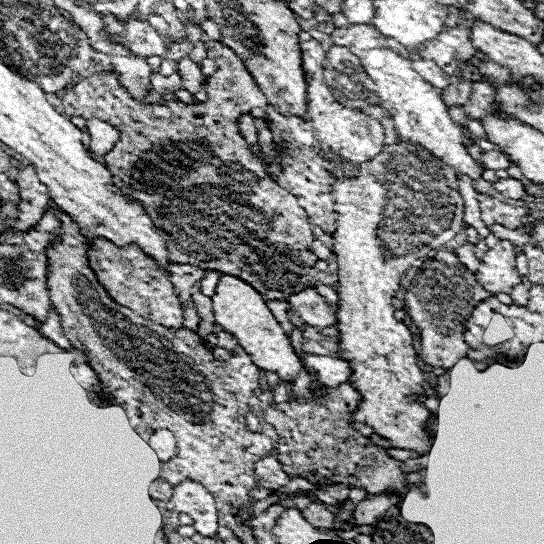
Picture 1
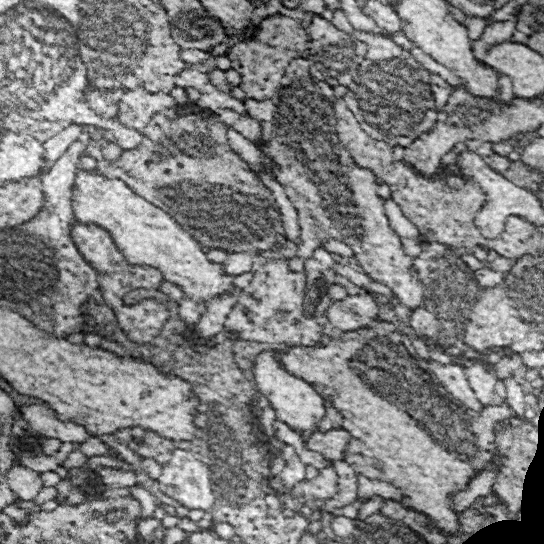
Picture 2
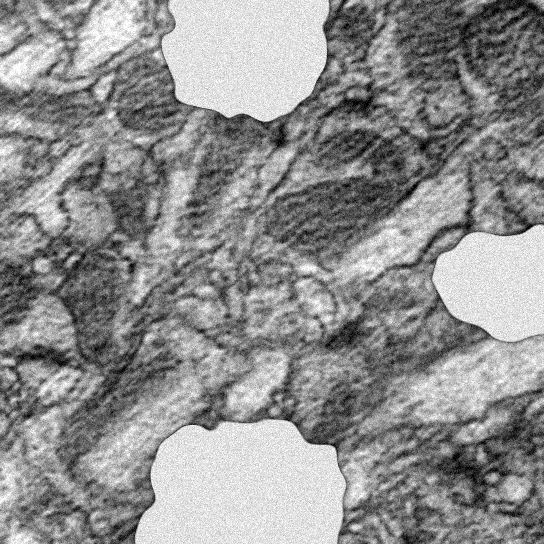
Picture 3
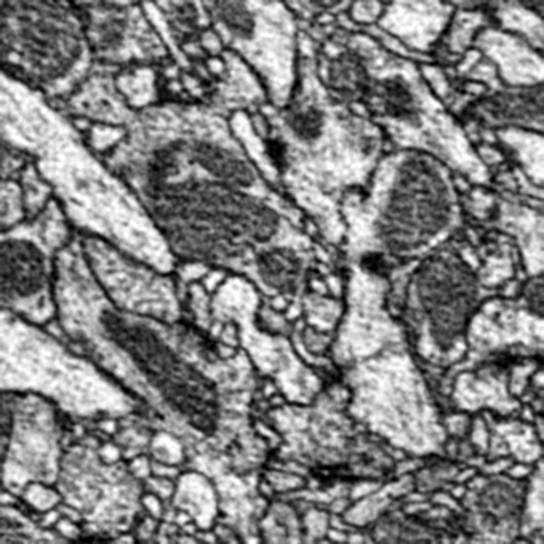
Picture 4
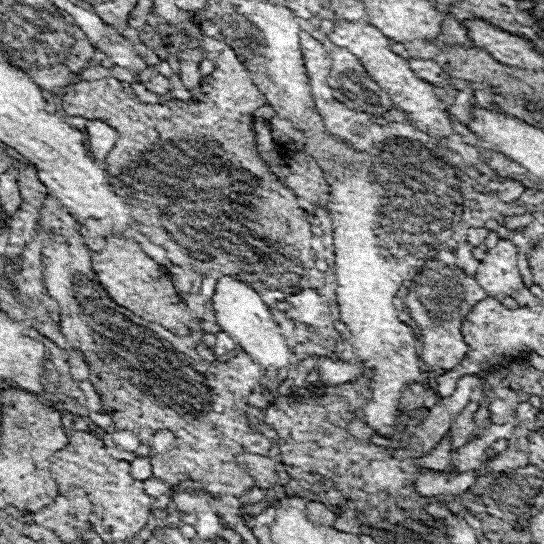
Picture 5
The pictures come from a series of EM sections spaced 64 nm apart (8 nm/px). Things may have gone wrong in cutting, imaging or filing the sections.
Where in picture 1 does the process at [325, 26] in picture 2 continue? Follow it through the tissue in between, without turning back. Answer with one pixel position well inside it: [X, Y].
[337, 54]

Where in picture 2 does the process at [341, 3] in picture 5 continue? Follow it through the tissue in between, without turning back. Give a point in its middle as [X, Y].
[385, 17]

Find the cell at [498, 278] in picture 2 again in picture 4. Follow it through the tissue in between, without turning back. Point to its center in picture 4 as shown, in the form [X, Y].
[508, 290]

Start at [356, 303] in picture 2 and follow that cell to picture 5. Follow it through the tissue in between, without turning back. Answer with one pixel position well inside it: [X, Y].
[306, 308]

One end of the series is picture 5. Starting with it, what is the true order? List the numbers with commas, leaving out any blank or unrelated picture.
5, 1, 4, 3, 2

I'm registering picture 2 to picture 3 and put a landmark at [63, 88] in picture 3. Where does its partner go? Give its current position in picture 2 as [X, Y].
[480, 88]

